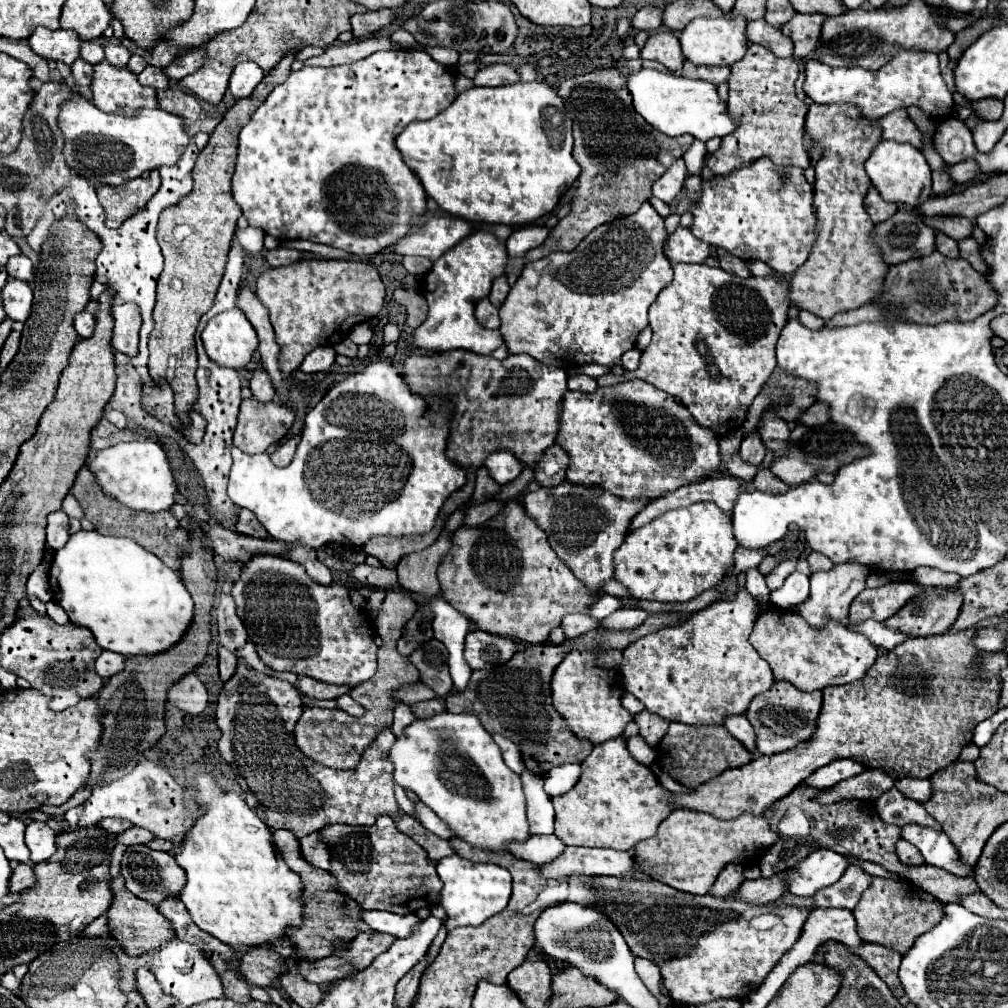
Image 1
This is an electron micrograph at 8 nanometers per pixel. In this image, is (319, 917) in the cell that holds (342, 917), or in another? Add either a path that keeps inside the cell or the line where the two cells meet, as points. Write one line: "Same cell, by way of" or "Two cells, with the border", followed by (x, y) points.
Same cell, by way of (331, 914)

